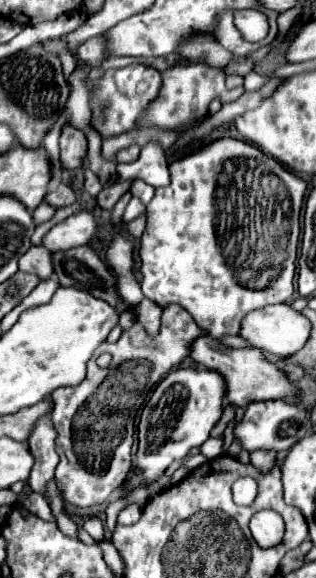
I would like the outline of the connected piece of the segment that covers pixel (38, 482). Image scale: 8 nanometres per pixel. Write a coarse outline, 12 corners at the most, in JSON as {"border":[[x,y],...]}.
{"border":[[42,416],[26,442],[34,452],[30,486],[44,494],[58,466],[52,416]]}

